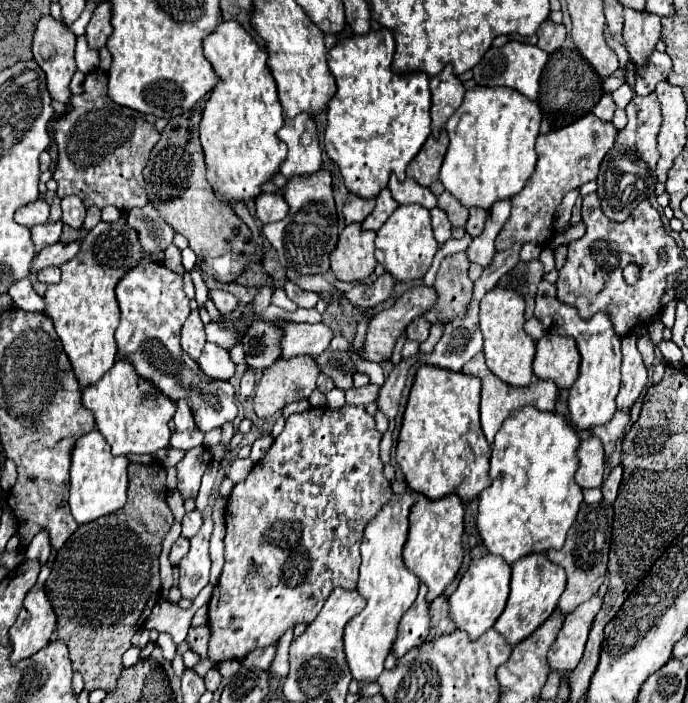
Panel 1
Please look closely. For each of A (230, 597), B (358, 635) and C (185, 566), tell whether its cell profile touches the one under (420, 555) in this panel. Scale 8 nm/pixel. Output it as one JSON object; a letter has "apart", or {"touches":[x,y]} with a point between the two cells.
{"A":"apart","B":{"touches":[405,542]},"C":"apart"}

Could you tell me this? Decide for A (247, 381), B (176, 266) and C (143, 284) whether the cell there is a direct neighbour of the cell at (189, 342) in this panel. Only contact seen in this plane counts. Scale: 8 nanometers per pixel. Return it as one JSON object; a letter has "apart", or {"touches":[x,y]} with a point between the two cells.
{"A":"apart","B":"apart","C":{"touches":[180,340]}}

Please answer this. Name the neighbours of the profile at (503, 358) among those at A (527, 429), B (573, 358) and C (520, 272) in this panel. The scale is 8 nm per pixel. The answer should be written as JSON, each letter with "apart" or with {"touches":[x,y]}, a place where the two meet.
{"A":"apart","B":{"touches":[533,359]},"C":{"touches":[520,296]}}

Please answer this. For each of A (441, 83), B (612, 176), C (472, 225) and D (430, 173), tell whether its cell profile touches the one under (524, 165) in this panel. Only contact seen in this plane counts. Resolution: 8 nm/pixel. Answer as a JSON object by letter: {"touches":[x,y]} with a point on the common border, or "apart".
{"A":{"touches":[456,109]},"B":"apart","C":{"touches":[478,207]},"D":{"touches":[443,159]}}

